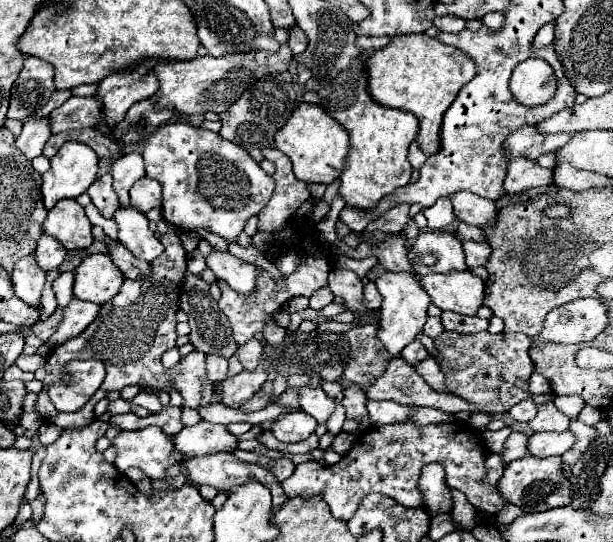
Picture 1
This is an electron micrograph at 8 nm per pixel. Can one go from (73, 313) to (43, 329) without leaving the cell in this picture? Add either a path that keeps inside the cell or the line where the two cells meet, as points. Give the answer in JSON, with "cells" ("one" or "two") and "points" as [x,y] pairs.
{"cells":"two","points":[[46,343],[47,339],[49,339],[49,337],[51,337],[51,335],[55,332],[56,326],[59,325],[59,323],[61,322],[63,308]]}

